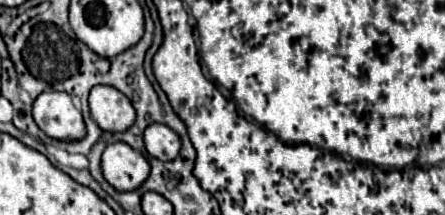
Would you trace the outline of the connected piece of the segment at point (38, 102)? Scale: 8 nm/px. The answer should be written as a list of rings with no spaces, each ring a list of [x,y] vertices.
[[[61,91],[41,93],[33,103],[33,119],[45,135],[59,141],[81,141],[87,133],[81,111]]]

